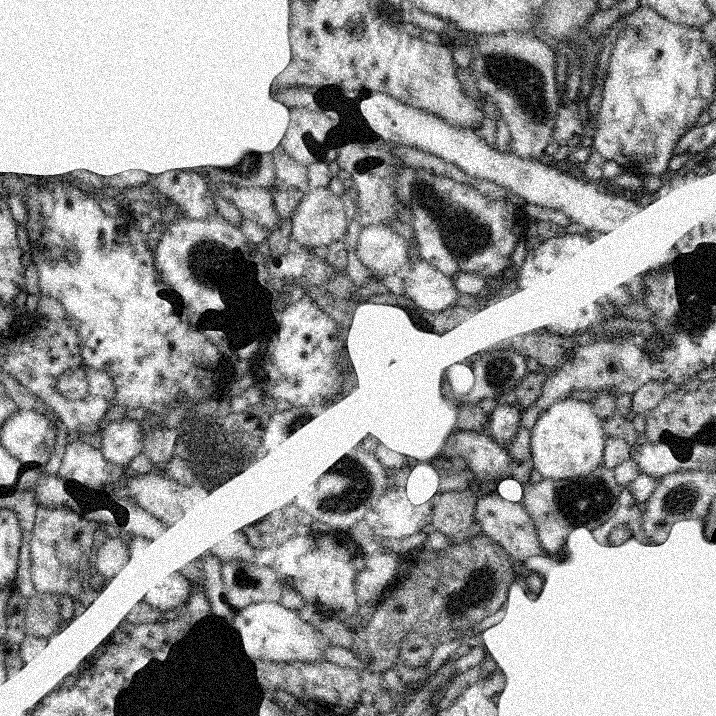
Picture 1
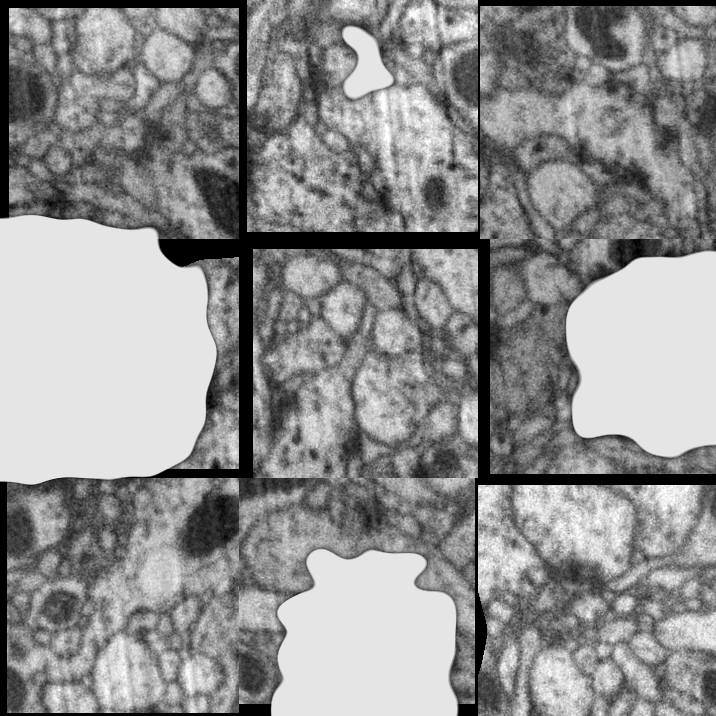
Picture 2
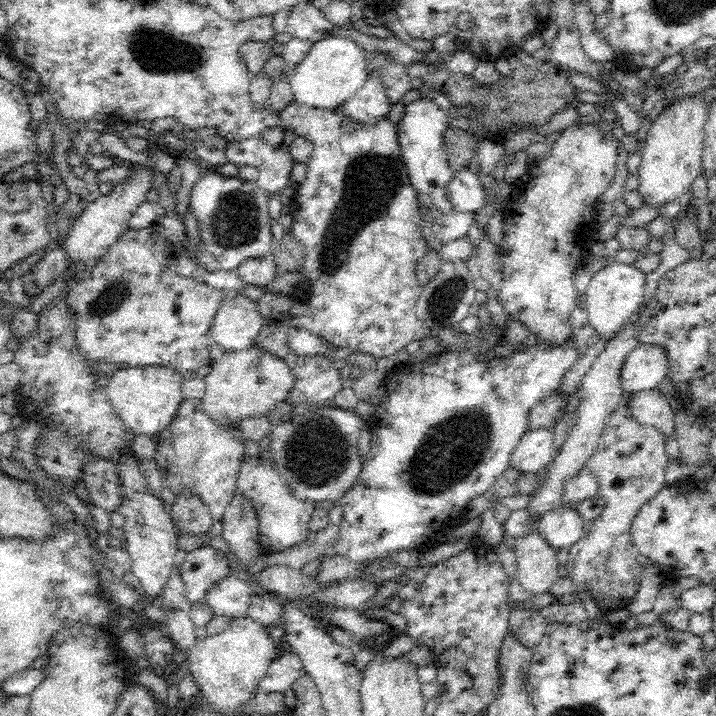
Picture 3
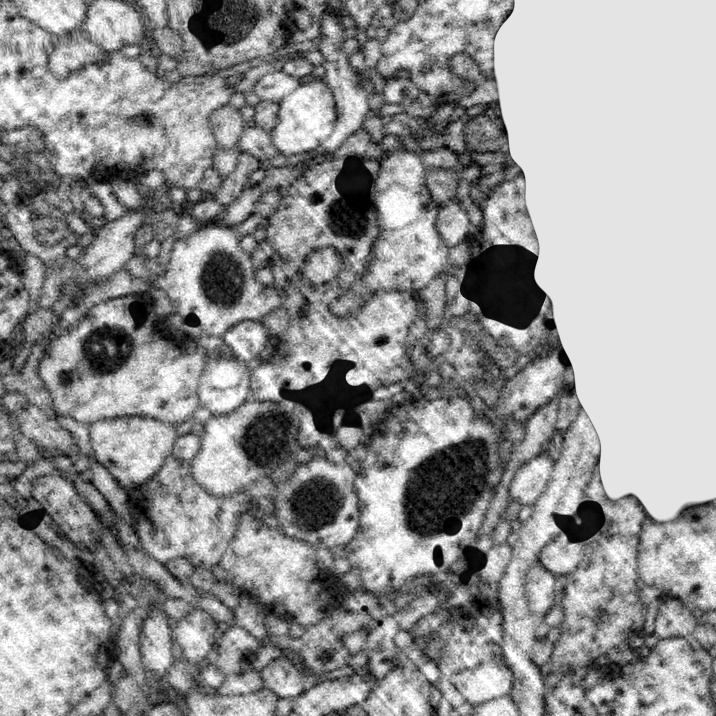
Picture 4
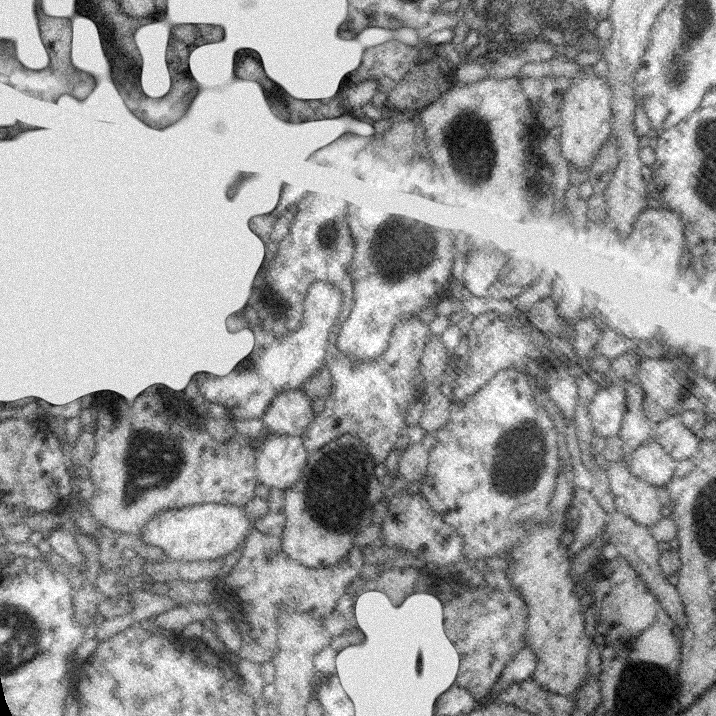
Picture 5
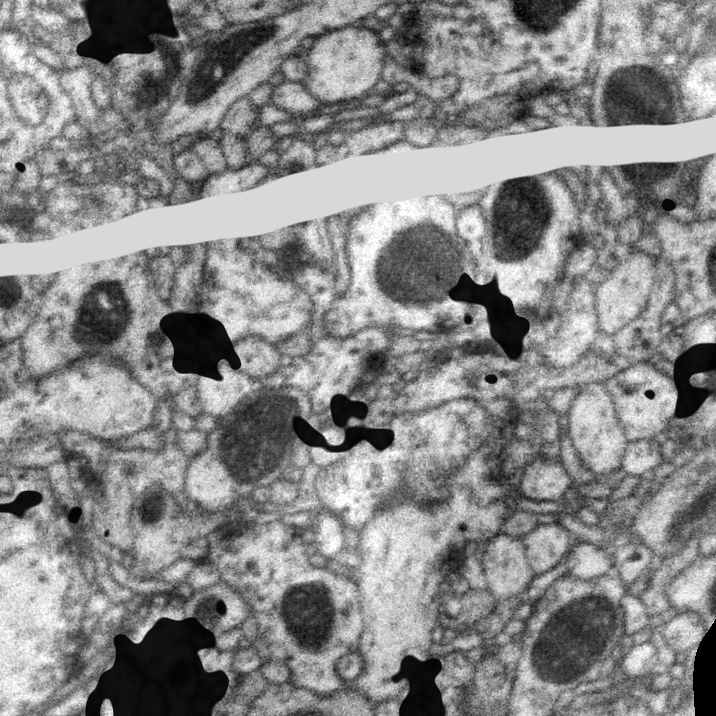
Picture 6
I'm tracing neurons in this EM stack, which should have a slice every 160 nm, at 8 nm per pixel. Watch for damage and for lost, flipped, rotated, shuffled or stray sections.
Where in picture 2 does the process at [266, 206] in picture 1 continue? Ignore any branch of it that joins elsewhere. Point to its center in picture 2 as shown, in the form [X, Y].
[24, 22]

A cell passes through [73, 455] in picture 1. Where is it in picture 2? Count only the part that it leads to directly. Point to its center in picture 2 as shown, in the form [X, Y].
[392, 332]

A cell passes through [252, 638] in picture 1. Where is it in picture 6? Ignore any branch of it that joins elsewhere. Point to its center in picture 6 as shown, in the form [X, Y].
[595, 432]

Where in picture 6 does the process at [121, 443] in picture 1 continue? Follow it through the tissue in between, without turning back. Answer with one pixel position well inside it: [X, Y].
[545, 480]

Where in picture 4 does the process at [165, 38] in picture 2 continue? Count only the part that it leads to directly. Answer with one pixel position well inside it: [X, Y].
[225, 386]

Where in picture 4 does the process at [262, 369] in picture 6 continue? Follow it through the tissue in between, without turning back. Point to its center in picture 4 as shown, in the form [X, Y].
[247, 340]

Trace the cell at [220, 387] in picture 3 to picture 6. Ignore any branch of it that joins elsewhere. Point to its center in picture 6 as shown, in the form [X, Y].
[251, 448]

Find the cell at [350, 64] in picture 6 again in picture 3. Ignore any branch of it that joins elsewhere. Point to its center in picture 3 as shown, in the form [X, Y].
[335, 70]

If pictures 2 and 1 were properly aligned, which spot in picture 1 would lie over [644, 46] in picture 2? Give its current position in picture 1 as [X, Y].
[363, 502]

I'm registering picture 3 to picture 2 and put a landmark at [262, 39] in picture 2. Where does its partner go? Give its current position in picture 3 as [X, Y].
[336, 681]

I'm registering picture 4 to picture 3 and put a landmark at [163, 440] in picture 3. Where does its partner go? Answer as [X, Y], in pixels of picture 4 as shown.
[155, 504]

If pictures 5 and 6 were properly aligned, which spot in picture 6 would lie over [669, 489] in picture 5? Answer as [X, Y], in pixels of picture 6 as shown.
[544, 593]

